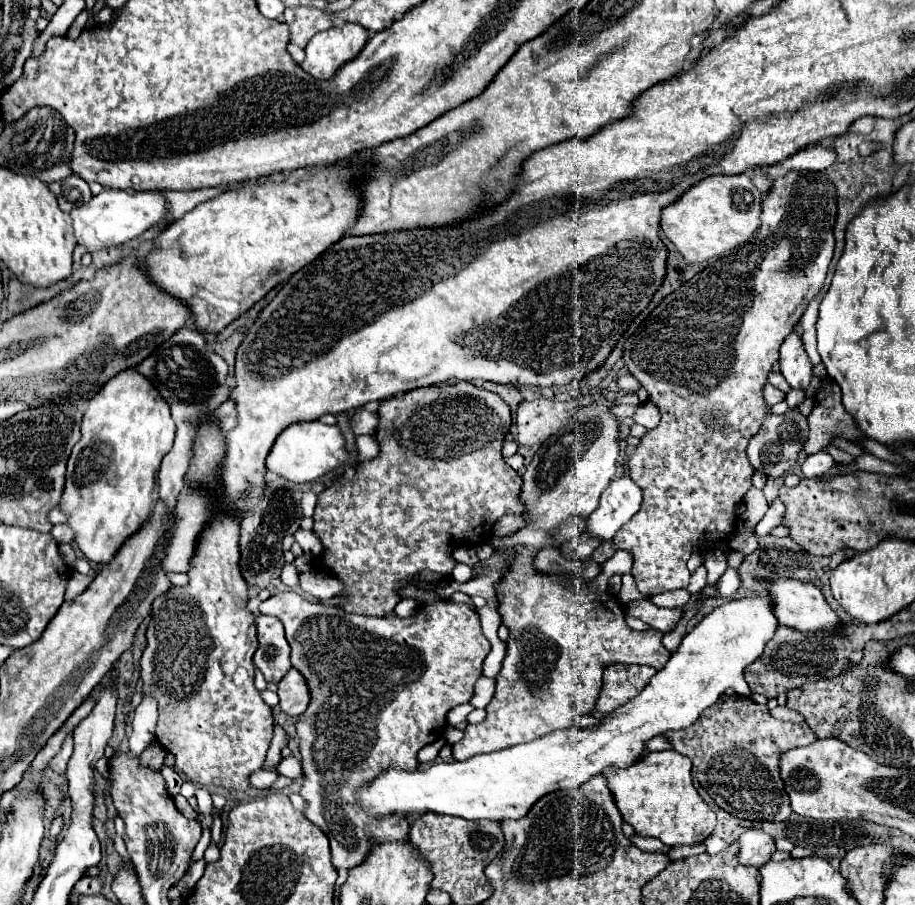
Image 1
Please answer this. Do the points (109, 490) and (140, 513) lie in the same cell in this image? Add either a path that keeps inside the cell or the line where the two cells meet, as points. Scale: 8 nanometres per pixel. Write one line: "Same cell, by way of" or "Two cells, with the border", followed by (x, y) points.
Same cell, by way of (125, 499), (138, 501)

